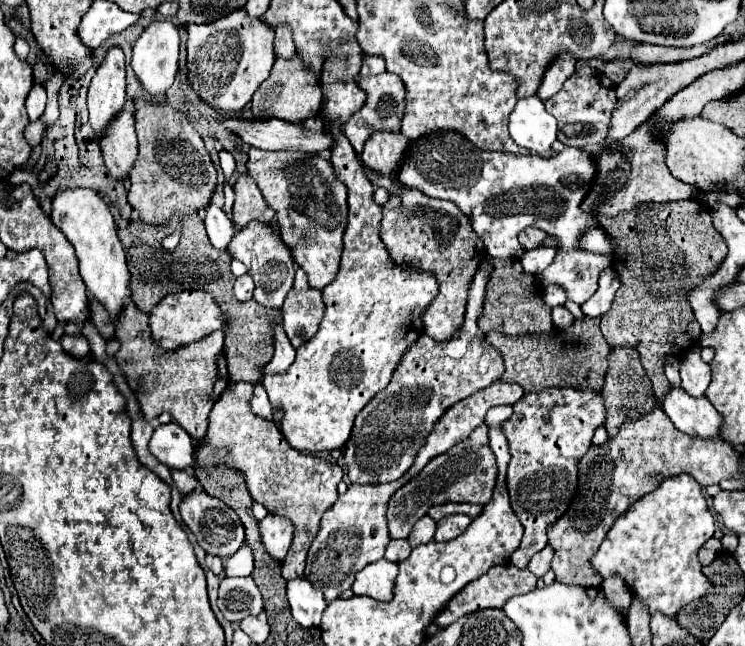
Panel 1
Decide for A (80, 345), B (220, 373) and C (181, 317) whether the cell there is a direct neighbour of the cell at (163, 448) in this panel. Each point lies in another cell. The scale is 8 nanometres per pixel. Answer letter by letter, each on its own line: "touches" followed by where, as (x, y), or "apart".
A: apart
B: touches (185, 430)
C: apart

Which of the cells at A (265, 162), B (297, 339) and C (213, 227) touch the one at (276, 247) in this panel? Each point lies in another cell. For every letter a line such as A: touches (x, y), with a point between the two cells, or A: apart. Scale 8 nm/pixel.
A: touches (285, 245)
B: touches (290, 289)
C: touches (230, 242)

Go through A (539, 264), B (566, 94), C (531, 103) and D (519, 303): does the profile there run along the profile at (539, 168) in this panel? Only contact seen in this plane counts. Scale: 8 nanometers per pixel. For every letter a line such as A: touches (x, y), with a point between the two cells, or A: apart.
A: touches (551, 262)
B: touches (572, 147)
C: touches (539, 153)
D: touches (537, 283)

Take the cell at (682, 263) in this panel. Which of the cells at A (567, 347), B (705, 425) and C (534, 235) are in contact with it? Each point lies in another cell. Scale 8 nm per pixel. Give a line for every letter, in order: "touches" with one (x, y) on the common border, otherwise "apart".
A: touches (602, 334)
B: touches (665, 396)
C: apart

